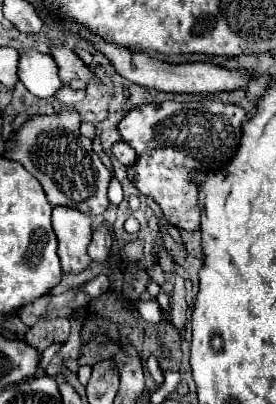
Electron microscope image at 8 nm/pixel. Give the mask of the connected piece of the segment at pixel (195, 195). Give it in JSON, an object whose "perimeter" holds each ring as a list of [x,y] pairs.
{"perimeter":[[[163,101],[159,105],[139,105],[133,107],[117,125],[121,139],[131,145],[137,153],[133,165],[127,167],[129,181],[145,195],[151,197],[161,209],[165,219],[183,229],[183,231],[199,231],[199,183],[193,179],[195,171],[215,173],[223,171],[227,163],[239,149],[243,137],[243,125],[249,121],[249,113],[237,105],[227,105],[221,101],[191,101],[191,103],[175,103]]]}

